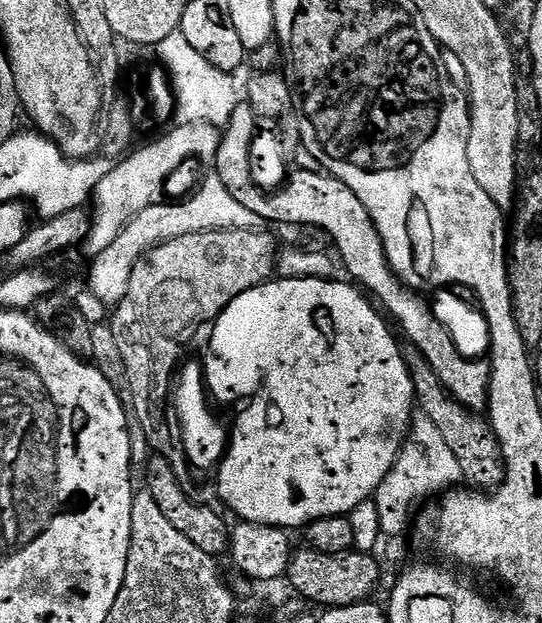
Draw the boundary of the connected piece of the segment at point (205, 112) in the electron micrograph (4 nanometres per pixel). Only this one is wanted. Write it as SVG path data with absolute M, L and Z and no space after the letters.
M176 30L162 43L157 44L156 52L162 58L161 66L168 72L168 78L174 89L174 102L176 104L176 119L183 123L211 123L219 129L225 128L226 122L238 108L240 95L234 92L233 74L216 69L216 65L209 63L182 35Z

